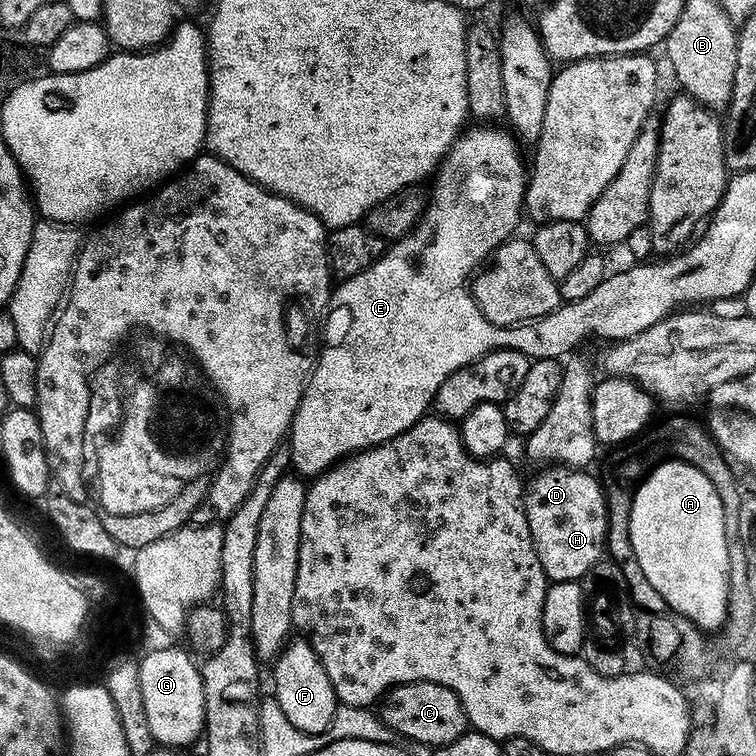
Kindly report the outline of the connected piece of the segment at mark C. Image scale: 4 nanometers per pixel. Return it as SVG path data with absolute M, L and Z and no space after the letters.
M414 682L413 684L399 684L392 689L392 728L404 740L425 743L433 749L446 746L454 742L459 736L469 731L468 715L454 690L434 682Z

